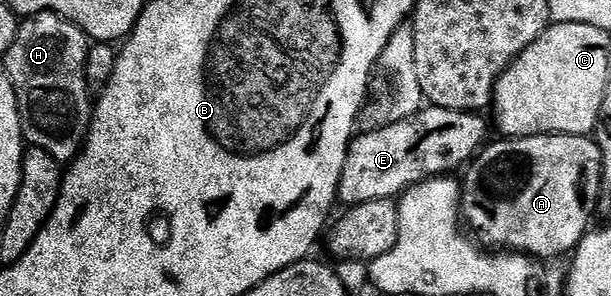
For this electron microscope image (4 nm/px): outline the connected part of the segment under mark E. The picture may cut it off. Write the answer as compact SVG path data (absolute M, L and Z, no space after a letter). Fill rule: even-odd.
M425 106L411 118L403 118L403 122L354 135L337 191L338 201L342 205L352 206L392 200L425 180L453 174L456 168L464 169L486 143L485 135L489 128L491 132L490 121L485 121L483 117L471 112Z

